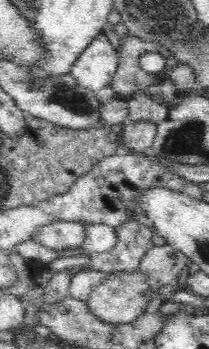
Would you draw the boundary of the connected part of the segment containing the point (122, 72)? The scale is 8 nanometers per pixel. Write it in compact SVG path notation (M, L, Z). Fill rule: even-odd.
M130 32L120 39L120 48L117 50L118 66L111 87L121 98L129 98L138 90L148 90L153 84L168 78L169 72L180 63L172 50L161 43L146 40ZM155 51L166 57L167 65L160 74L148 74L140 68L138 60L140 56Z

